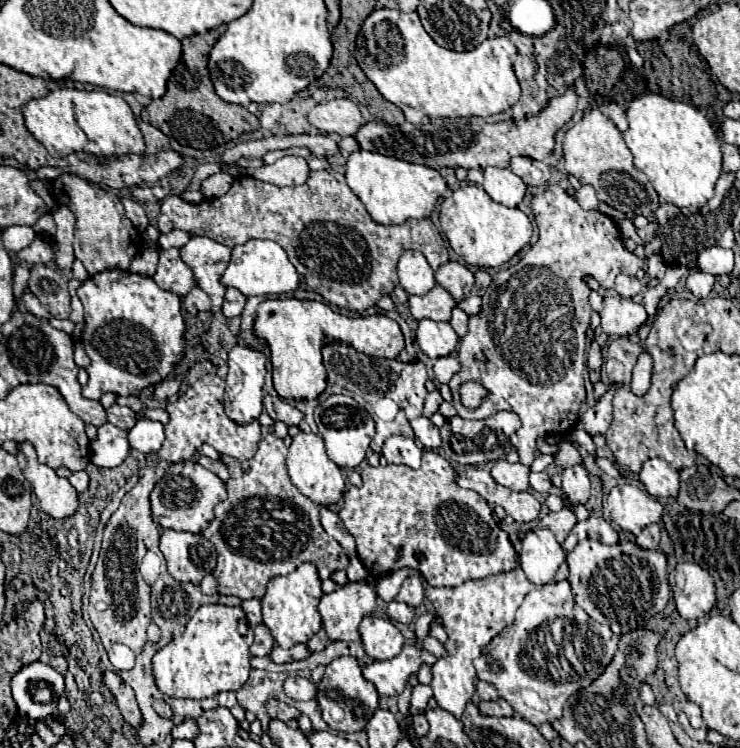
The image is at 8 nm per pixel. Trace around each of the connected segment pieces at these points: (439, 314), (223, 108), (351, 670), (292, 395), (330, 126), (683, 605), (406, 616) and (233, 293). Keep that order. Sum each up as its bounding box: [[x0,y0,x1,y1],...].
[[409,286,457,320],[141,34,259,148],[317,656,379,732],[255,298,405,400],[309,98,365,136],[669,562,715,620],[387,600,415,624],[223,288,247,316]]

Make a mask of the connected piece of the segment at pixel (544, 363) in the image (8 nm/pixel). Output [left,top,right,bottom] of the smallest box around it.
[449,186,645,464]

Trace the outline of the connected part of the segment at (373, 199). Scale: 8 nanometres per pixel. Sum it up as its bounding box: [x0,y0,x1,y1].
[345,150,447,224]

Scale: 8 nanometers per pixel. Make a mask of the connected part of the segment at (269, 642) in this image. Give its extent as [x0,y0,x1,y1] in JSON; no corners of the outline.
[251,624,273,656]

